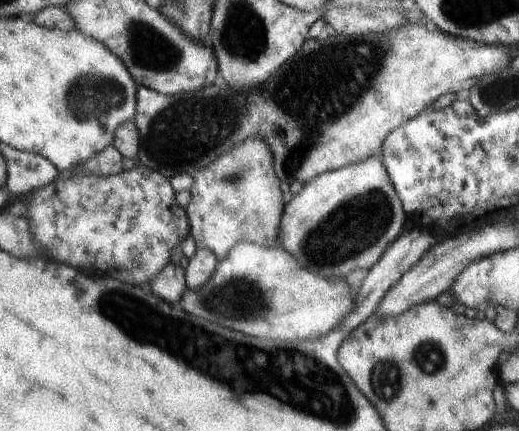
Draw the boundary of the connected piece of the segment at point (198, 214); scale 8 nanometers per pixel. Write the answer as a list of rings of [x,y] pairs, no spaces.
[[[246,138],[246,142],[230,148],[228,154],[222,154],[205,168],[197,169],[192,178],[192,199],[185,210],[189,221],[189,234],[195,241],[196,249],[210,250],[222,262],[238,243],[250,242],[269,248],[278,245],[280,220],[284,216],[285,203],[280,189],[280,178],[274,171],[274,156],[262,138]]]

